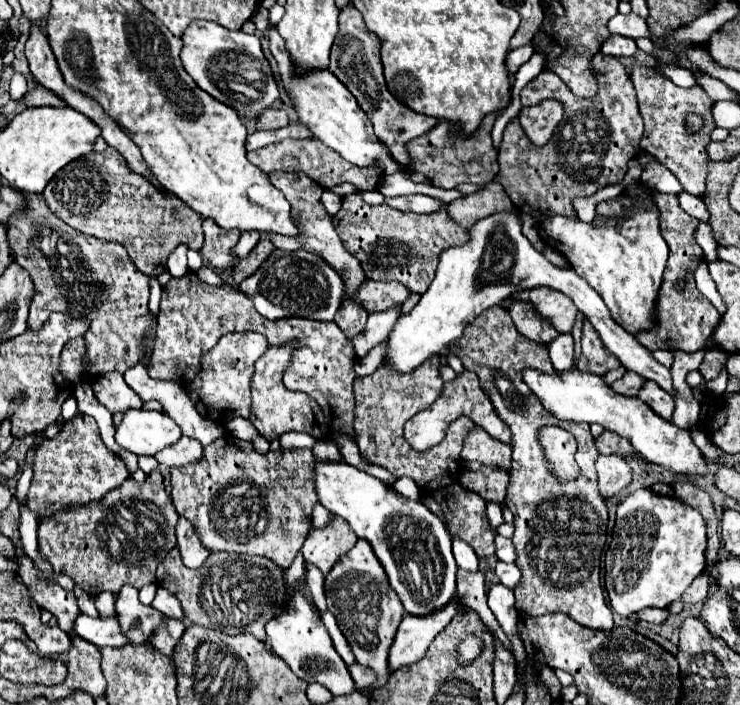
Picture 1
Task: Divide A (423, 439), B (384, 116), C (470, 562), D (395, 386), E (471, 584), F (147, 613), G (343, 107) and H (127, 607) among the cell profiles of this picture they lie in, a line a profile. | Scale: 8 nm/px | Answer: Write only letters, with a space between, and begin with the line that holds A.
A
B
C
D
E
F H
G

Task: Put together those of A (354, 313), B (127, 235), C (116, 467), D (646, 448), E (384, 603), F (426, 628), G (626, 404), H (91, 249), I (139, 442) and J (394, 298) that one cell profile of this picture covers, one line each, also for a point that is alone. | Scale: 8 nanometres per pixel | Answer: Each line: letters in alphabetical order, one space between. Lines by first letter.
A
B
C
D G
E
F
H
I
J

